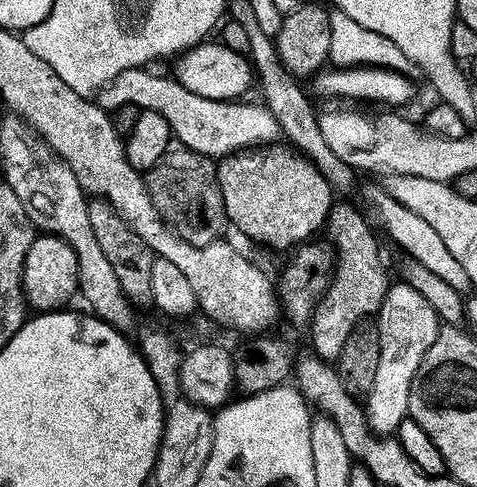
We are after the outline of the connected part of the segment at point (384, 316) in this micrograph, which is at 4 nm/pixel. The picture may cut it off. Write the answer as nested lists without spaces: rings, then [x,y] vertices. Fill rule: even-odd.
[[[394,282],[376,313],[376,323],[380,334],[380,363],[372,381],[372,390],[364,397],[364,407],[371,431],[377,435],[391,435],[397,431],[400,422],[407,419],[412,378],[416,378],[416,370],[420,370],[420,362],[424,362],[424,354],[428,354],[428,346],[436,342],[440,321],[436,310],[419,291],[410,285]]]

